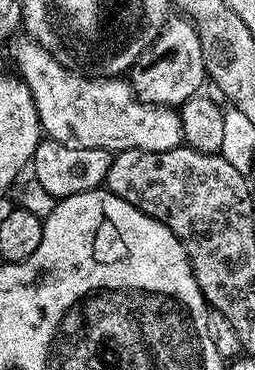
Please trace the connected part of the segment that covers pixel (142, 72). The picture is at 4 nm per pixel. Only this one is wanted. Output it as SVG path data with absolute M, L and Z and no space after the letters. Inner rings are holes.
M169 19L160 29L160 35L154 41L157 52L145 51L130 69L132 89L144 104L179 109L205 87L206 73L202 62L202 42L198 42L196 27L192 25L191 20L179 19Z

